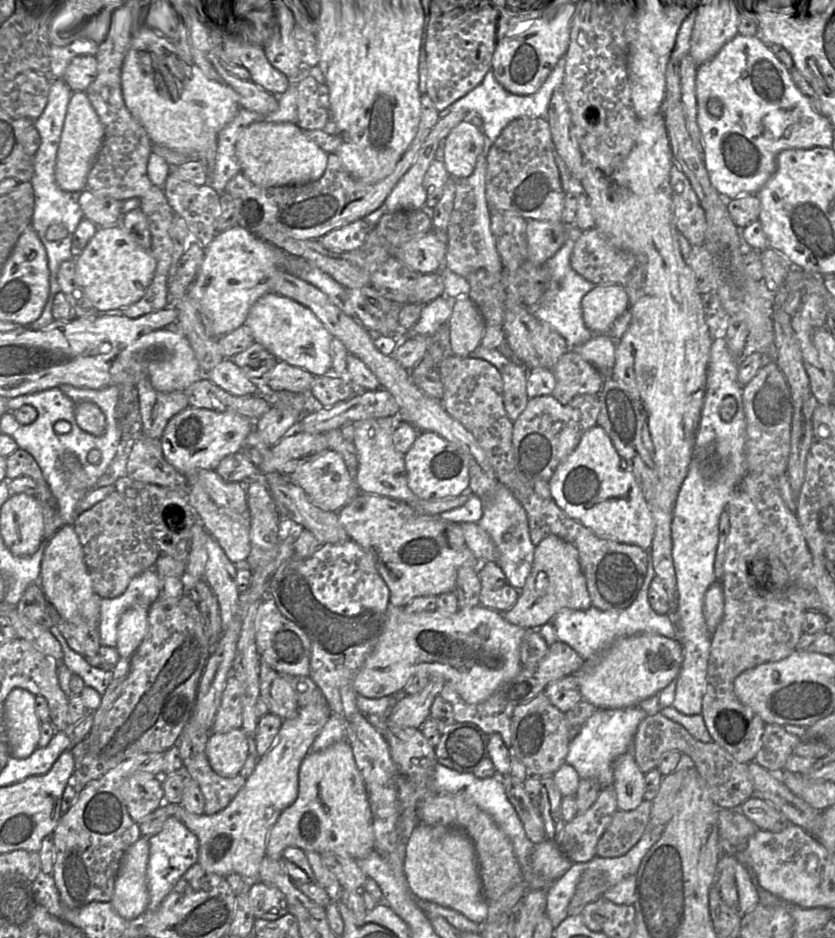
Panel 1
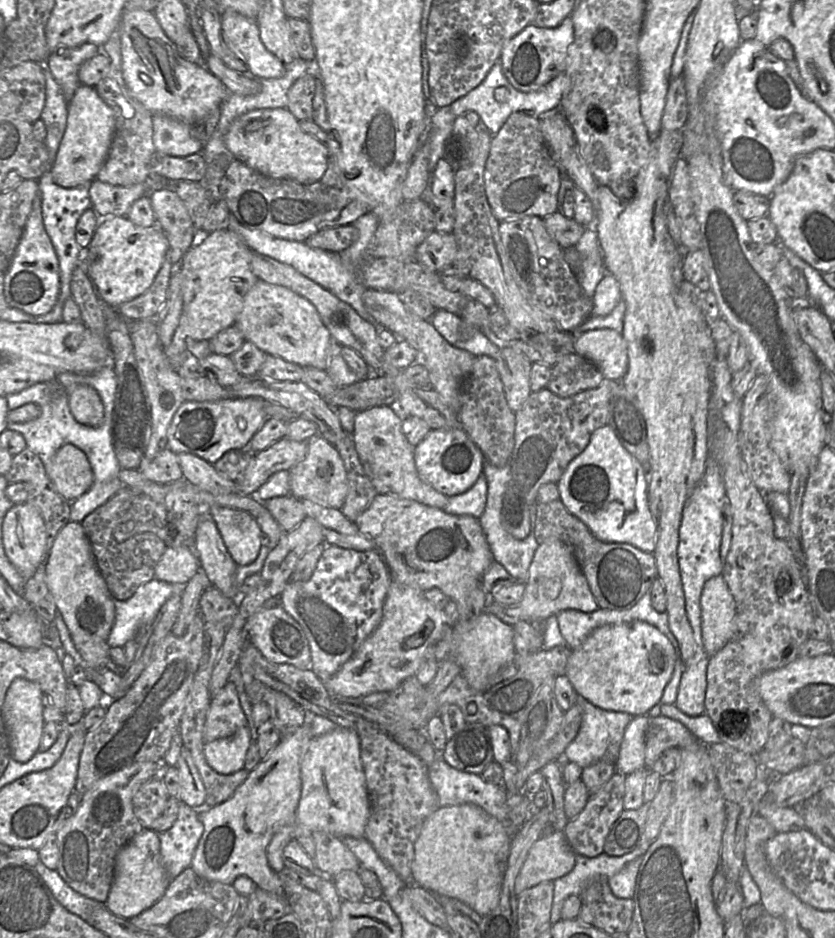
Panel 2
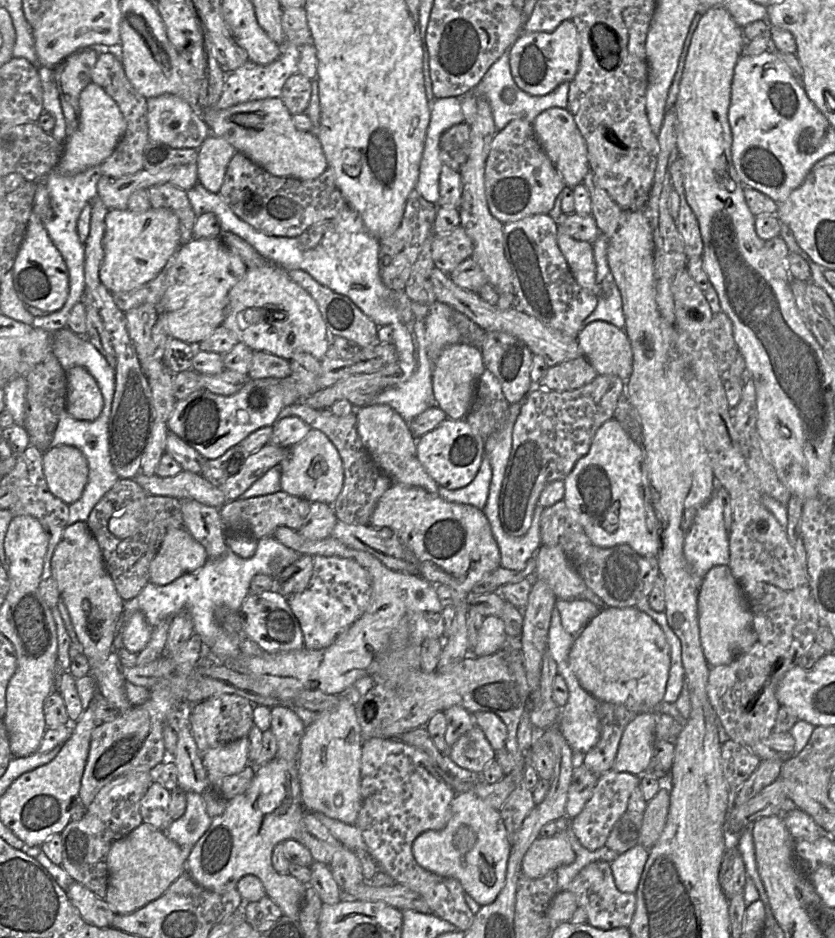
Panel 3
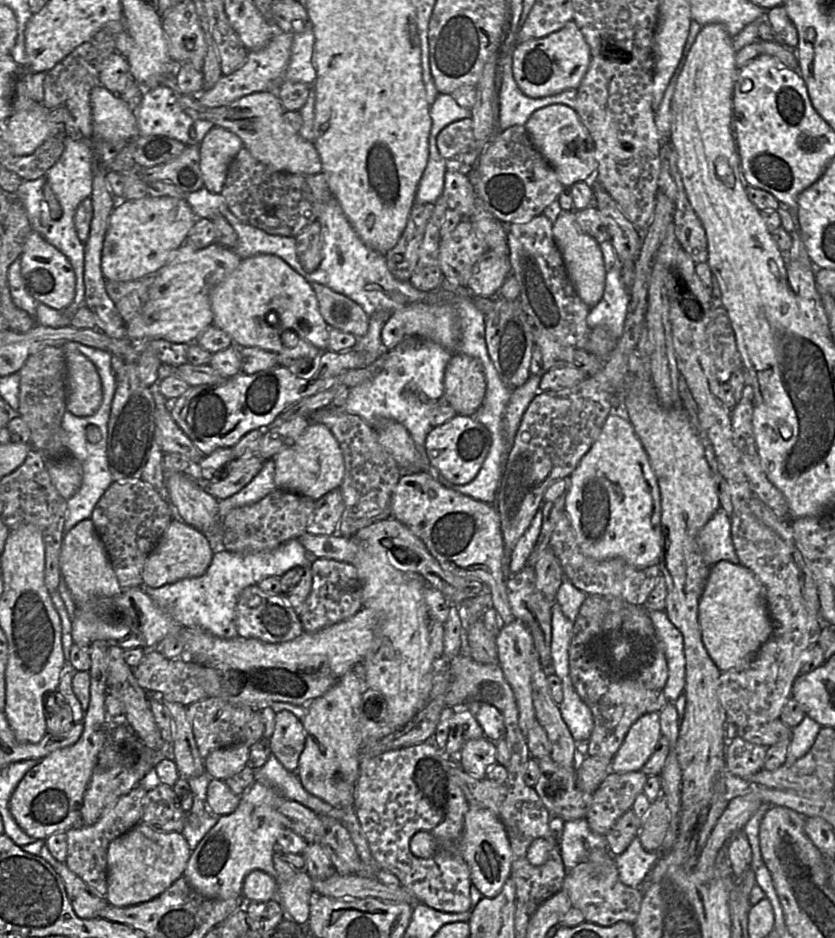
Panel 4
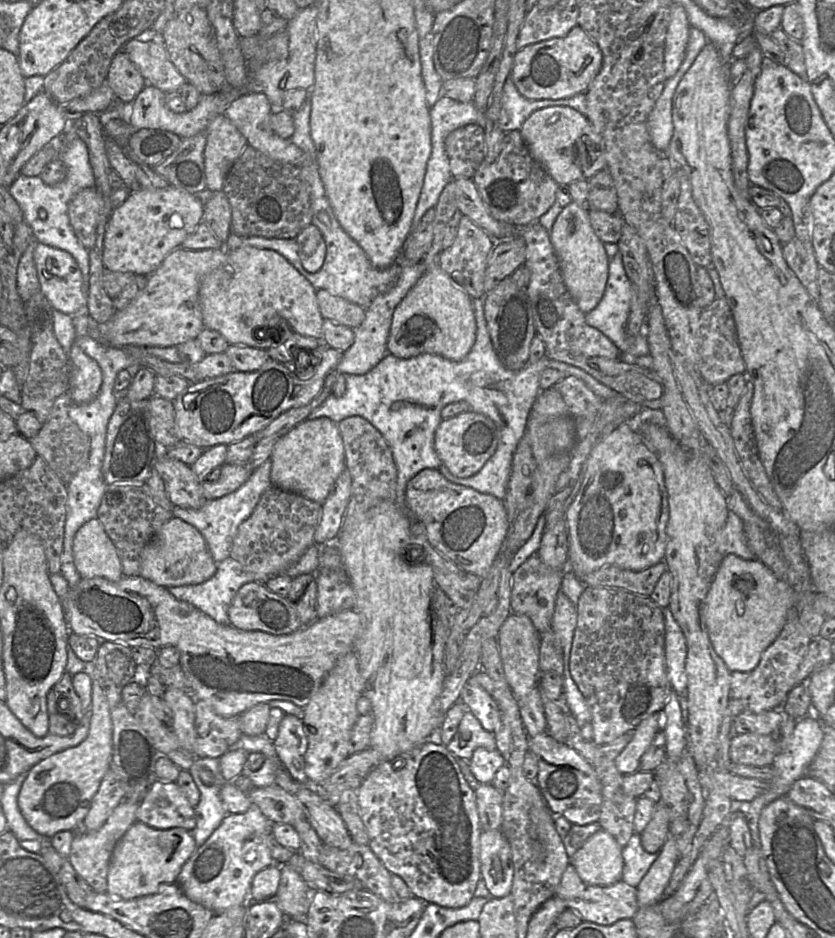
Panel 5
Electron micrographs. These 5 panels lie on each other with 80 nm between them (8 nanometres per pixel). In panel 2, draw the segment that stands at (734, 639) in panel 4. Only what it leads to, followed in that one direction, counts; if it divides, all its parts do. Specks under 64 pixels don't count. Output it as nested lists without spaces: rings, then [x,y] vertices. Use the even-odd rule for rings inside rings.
[[[723,576],[711,577],[701,595],[702,638],[709,657],[734,637],[735,614],[735,601]]]

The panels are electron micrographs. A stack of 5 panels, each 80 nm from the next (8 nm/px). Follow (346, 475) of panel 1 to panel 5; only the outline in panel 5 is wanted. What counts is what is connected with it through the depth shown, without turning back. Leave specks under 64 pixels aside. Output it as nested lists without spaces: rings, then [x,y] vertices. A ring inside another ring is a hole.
[[[327,417],[304,420],[277,439],[270,460],[273,486],[298,493],[321,505],[345,469],[343,441],[337,423]]]

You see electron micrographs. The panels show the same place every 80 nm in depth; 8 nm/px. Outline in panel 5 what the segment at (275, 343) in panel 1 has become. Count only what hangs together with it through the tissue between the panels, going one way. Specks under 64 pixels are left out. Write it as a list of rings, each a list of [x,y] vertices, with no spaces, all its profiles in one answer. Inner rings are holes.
[[[244,246],[227,251],[226,263],[206,274],[199,287],[199,304],[205,328],[218,331],[235,346],[267,350],[273,342],[261,342],[264,328],[284,319],[300,335],[323,339],[324,318],[319,310],[316,289],[281,254],[270,249]]]

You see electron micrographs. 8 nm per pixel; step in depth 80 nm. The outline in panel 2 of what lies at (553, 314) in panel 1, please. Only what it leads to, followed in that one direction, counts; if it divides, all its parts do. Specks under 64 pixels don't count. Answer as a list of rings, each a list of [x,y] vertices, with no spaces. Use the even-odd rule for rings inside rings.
[[[586,227],[584,234],[575,247],[582,256],[582,266],[577,278],[583,293],[588,298],[592,298],[597,285],[608,273],[595,229]]]

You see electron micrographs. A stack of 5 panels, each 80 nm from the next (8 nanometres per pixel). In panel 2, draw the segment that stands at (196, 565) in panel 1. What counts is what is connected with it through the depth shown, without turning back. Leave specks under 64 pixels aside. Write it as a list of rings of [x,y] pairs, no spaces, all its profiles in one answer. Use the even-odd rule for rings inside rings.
[[[201,569],[187,581],[181,594],[180,611],[170,631],[173,635],[182,636],[186,632],[194,617],[199,614],[199,599],[202,592],[210,585],[205,572]]]

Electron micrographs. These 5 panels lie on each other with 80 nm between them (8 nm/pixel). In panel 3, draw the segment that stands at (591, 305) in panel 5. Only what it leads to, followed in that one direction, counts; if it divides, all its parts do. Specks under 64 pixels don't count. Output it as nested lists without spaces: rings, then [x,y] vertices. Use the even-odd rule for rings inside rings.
[[[559,227],[557,242],[578,285],[596,296],[600,294],[592,243],[576,240]]]

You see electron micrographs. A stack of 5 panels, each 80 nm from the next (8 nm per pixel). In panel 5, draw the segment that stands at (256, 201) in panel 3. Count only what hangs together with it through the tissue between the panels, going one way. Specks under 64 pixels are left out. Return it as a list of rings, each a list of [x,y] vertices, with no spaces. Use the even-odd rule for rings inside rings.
[[[248,144],[230,168],[222,191],[231,206],[230,233],[238,236],[295,239],[304,227],[311,224],[311,187],[301,167],[271,159]]]

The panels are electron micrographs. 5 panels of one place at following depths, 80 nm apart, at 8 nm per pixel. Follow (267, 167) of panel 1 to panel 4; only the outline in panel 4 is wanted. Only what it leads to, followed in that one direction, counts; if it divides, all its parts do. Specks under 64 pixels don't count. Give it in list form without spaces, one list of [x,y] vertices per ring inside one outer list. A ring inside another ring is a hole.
[[[254,92],[216,108],[203,106],[197,95],[181,95],[177,102],[181,110],[193,119],[206,120],[235,133],[254,158],[274,170],[308,175],[322,170],[320,156],[313,142],[304,139],[285,123],[285,109],[279,97],[270,92]]]

